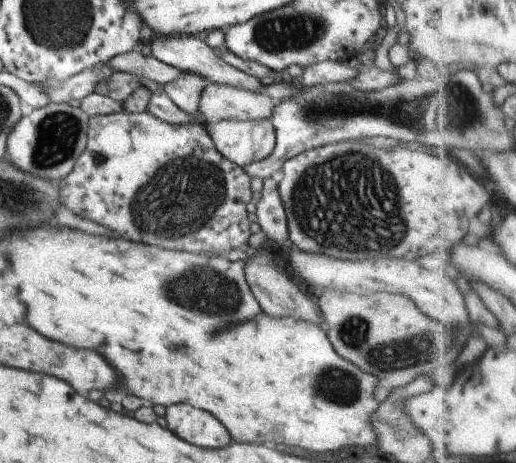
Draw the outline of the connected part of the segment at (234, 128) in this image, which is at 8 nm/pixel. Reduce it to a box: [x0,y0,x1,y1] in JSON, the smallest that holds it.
[206,121,274,167]

